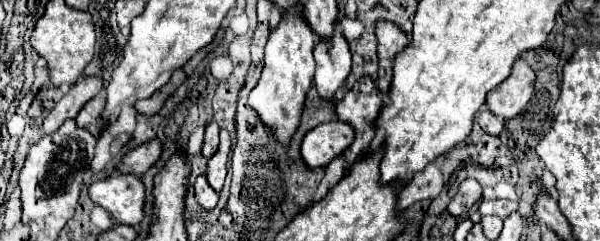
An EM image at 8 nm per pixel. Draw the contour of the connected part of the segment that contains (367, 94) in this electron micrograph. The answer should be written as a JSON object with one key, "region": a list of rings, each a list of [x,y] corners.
{"region":[[[362,77],[356,85],[336,103],[336,113],[340,121],[352,123],[356,131],[354,143],[344,151],[346,169],[354,165],[354,161],[368,149],[374,133],[376,133],[376,119],[382,109],[382,99],[378,95],[376,83],[372,77]]]}

